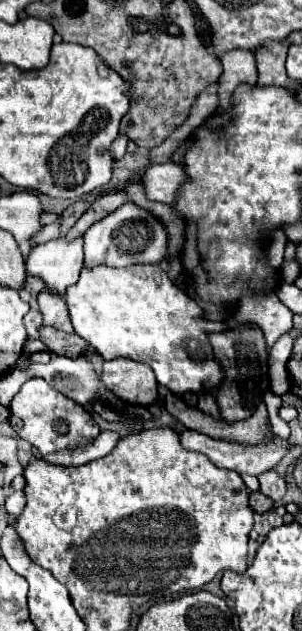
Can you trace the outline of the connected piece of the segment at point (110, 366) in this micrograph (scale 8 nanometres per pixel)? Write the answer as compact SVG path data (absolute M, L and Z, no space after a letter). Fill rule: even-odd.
M130 359L104 361L102 381L126 403L150 407L158 399L154 371L144 363L134 363Z

